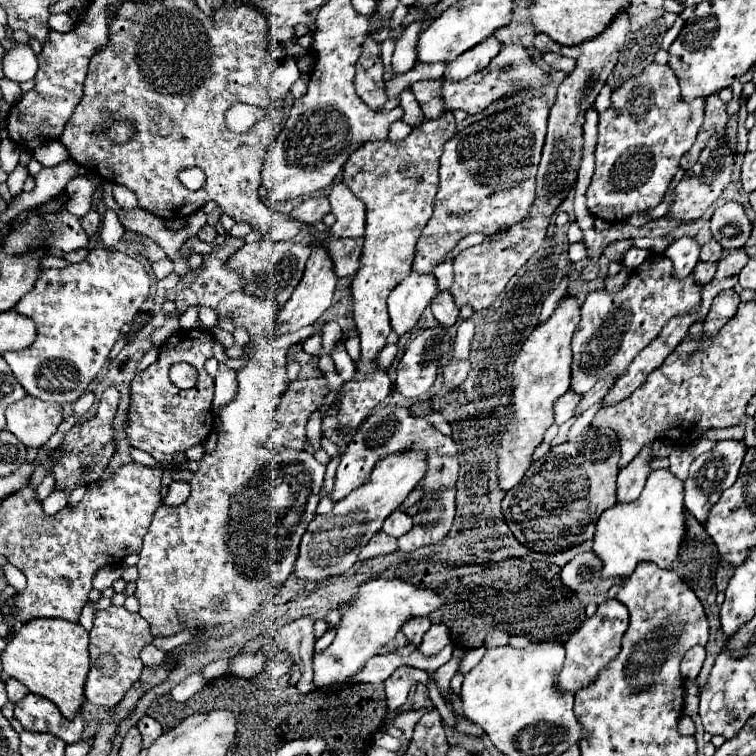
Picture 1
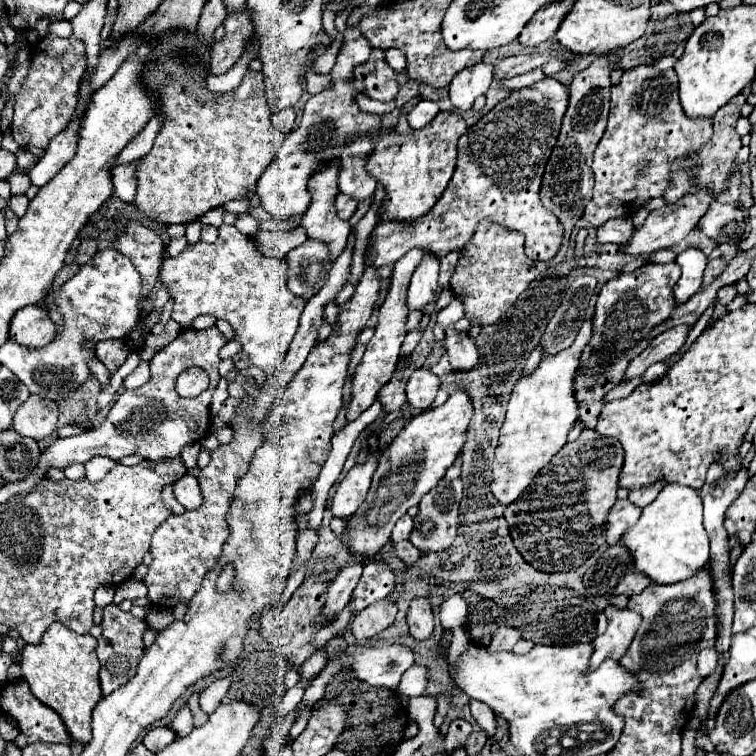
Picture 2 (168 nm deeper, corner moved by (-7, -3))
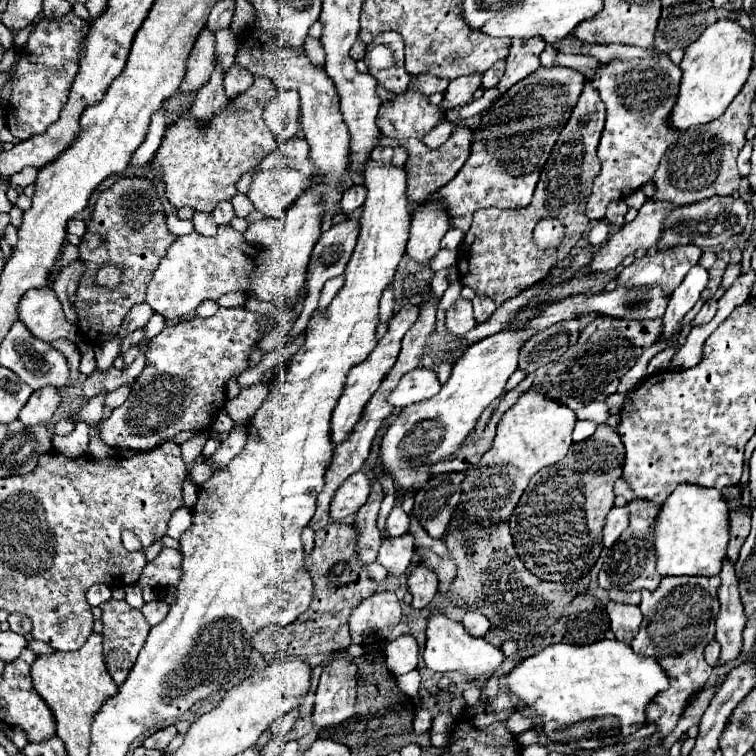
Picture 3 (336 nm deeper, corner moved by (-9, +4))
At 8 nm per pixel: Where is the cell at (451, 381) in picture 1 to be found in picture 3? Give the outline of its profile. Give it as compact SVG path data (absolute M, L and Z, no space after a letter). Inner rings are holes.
M458 298L448 310L446 310L446 326L452 334L456 336L464 336L468 330L472 330L476 326L474 320L474 308L472 308L472 300L466 298Z

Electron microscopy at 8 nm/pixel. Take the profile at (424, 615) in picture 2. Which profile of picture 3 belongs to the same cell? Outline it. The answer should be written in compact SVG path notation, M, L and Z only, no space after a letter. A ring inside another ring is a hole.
M422 562L416 564L410 572L408 572L408 592L414 596L412 608L414 610L422 610L424 606L430 604L430 600L434 598L434 594L438 592L438 576L434 570L430 570L428 566L424 566Z

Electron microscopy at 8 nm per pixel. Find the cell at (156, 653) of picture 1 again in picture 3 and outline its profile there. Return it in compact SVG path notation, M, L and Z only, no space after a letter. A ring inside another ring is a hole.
M152 600L142 606L142 614L150 626L158 624L168 614L168 610L170 610L170 606L164 600Z

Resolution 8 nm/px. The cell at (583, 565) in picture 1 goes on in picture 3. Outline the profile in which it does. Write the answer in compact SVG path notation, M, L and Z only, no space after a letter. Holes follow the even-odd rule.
M634 496L632 502L628 504L628 512L630 512L630 524L618 538L616 546L612 546L612 550L606 550L606 562L598 574L598 584L604 590L618 588L624 592L632 592L632 590L652 592L660 586L660 580L662 580L662 576L656 572L656 548L652 538L652 526L654 526L654 520L658 518L660 504Z

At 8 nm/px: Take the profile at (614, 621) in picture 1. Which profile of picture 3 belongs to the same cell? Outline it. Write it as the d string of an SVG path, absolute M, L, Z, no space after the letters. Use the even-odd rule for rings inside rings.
M608 602L606 604L610 616L610 628L616 634L616 640L630 644L632 638L638 634L638 626L642 622L642 612L638 606Z

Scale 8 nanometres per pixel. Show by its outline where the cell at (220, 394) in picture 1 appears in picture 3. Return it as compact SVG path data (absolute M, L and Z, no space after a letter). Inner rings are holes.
M254 384L250 388L244 388L234 400L226 402L224 412L234 420L234 424L246 424L262 406L268 392L270 390L266 384Z

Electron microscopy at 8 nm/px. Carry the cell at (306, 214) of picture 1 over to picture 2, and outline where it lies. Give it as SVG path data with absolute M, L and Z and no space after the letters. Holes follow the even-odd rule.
M338 193L338 195L336 195L336 201L334 201L334 207L336 207L336 213L338 213L340 219L350 219L358 205L354 205L354 201L352 201L350 197Z

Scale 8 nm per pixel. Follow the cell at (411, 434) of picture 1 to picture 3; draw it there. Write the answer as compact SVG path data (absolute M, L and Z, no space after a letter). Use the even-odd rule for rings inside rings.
M356 472L352 478L348 478L334 494L330 502L330 518L332 520L344 520L350 514L358 512L360 506L366 504L370 494L370 480L366 474Z

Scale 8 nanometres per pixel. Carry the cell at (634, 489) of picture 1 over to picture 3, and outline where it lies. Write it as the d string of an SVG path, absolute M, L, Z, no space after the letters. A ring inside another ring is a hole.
M614 506L608 516L606 516L606 524L604 524L604 534L602 534L602 544L604 548L610 548L618 536L622 534L622 530L628 526L628 508L622 506Z

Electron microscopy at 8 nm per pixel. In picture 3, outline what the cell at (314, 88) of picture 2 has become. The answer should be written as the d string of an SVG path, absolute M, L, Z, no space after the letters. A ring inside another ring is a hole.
M308 38L306 44L304 44L304 48L308 50L312 62L316 62L316 64L322 66L322 62L324 62L324 54L322 54L322 46L320 46L320 42L314 40L314 38Z

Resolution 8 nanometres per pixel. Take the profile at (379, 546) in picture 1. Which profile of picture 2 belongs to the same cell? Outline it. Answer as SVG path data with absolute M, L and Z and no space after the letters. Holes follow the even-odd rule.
M410 541L390 543L390 545L392 545L392 553L396 553L404 563L414 563L422 555L422 553L418 553L418 549L414 549L414 545L410 545Z

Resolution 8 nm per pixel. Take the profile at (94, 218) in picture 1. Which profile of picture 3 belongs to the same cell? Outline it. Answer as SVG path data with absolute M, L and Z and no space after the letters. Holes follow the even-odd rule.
M72 262L68 268L62 270L62 274L52 282L52 288L62 302L66 320L70 324L76 324L76 312L74 312L74 296L76 296L76 286L78 280L82 278L82 262Z

